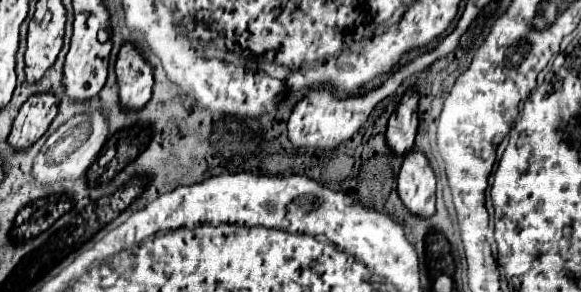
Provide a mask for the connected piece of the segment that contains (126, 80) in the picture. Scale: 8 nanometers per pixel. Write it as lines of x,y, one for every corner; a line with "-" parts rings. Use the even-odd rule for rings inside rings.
123,45
115,61
119,103
125,111
139,111
151,99
153,69
133,45

